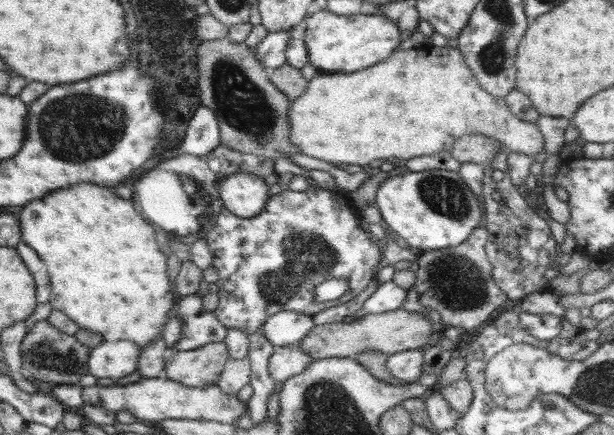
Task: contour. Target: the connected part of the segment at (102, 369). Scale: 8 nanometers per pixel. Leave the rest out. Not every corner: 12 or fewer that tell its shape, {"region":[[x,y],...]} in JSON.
{"region":[[103,341],[89,373],[116,381],[138,370],[143,347]]}

